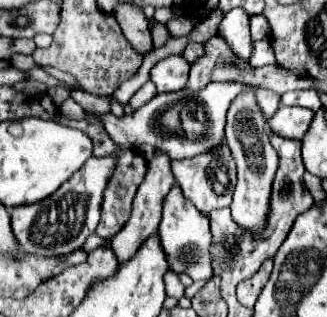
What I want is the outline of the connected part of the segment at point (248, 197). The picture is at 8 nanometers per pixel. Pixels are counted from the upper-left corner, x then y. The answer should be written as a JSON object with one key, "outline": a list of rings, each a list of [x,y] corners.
{"outline":[[[256,87],[244,89],[232,101],[232,105],[228,109],[226,143],[232,151],[232,157],[236,159],[236,167],[238,167],[238,183],[236,183],[234,199],[230,205],[232,217],[238,225],[242,225],[250,231],[260,231],[264,227],[264,221],[268,215],[268,197],[270,197],[270,189],[272,189],[272,179],[278,169],[278,153],[270,145],[264,123],[266,123],[264,113],[256,101]]]}

